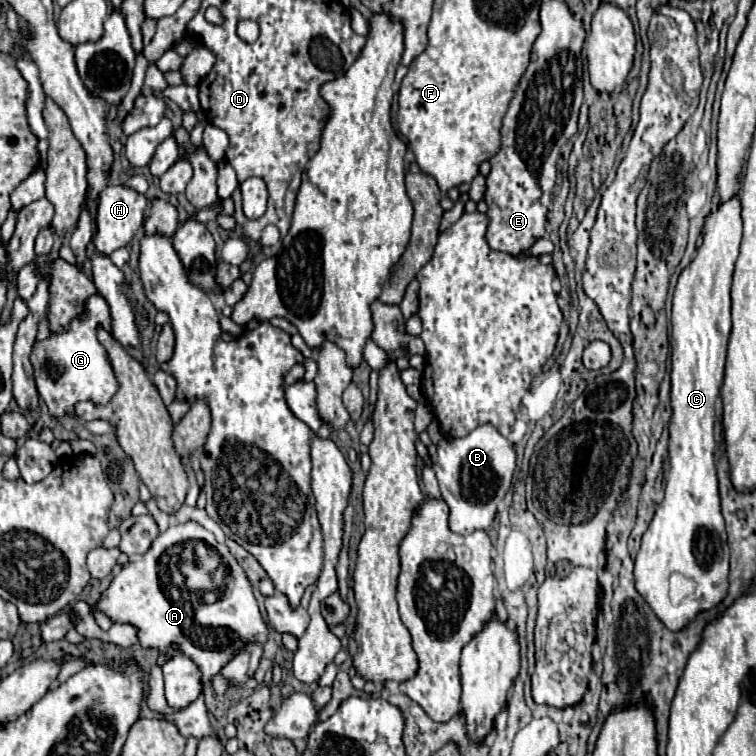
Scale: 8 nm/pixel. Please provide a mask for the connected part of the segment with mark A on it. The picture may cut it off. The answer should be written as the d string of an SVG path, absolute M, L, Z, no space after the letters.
M196 522L170 526L152 542L146 554L132 560L120 570L120 574L116 574L116 578L112 580L110 588L102 594L96 608L104 612L108 618L112 618L114 622L134 624L138 628L140 644L146 648L168 650L170 644L178 644L180 652L198 664L202 672L202 680L206 682L220 672L220 668L234 656L238 648L242 648L252 640L266 642L266 624L260 616L250 580L246 578L244 570L228 570L226 574L228 590L222 588L220 602L212 602L212 604L204 602L202 598L204 594L196 596L196 592L190 592L184 586L176 586L172 582L168 570L170 550L174 548L176 542L186 542L186 540L212 540L212 532L198 526Z

